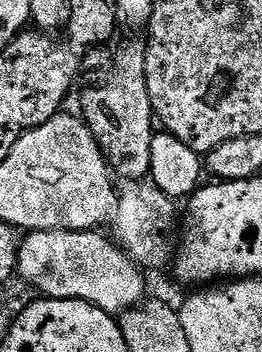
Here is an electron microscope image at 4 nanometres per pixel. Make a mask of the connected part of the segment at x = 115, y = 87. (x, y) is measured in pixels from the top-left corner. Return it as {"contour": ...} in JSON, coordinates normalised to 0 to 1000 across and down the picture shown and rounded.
{"contour":[[[481,114],[454,136],[431,139],[435,196],[405,239],[378,250],[328,250],[313,273],[309,338],[324,341],[336,369],[359,384],[374,423],[397,438],[424,491],[466,517],[542,517],[573,497],[580,460],[580,392],[595,384],[595,332],[565,267],[557,230],[557,114]]]}

